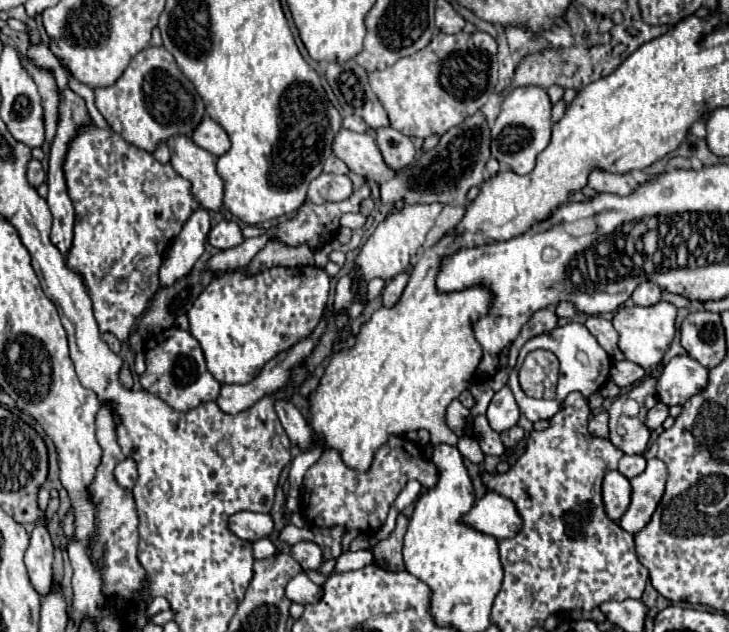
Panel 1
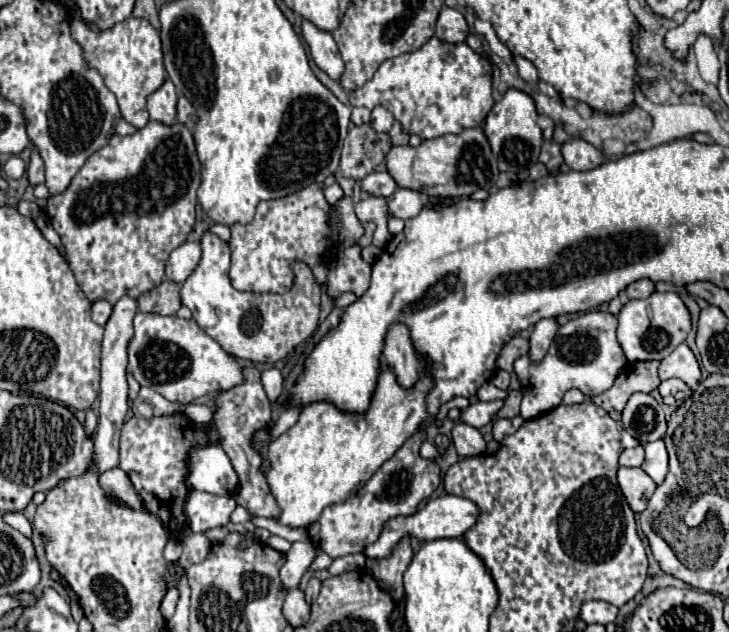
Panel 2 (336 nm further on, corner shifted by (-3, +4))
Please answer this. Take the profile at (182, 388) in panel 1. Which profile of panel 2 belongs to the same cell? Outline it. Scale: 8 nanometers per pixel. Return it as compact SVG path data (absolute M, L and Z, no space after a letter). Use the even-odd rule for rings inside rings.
M136 313L134 339L128 345L128 357L128 371L140 385L150 387L168 401L182 405L188 405L208 393L228 391L244 383L244 373L238 361L224 353L222 347L196 325L194 319Z

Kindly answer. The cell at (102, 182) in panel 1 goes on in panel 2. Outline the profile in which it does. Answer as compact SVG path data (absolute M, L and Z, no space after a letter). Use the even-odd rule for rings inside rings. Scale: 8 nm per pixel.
M150 121L134 135L112 135L106 147L88 157L64 193L48 197L46 215L64 243L76 283L92 303L104 299L114 305L124 295L140 297L162 283L168 255L186 241L194 227L198 187L200 161L196 159L192 133L182 123L166 127Z

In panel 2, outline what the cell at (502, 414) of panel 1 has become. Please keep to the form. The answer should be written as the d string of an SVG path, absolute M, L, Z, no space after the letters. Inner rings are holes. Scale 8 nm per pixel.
M496 399L496 401L490 401L490 403L478 401L478 403L474 403L474 405L470 405L470 407L466 407L466 409L462 411L460 421L464 421L464 423L480 429L480 427L492 423L492 419L496 417L496 411L498 411L502 405L504 405L504 399Z

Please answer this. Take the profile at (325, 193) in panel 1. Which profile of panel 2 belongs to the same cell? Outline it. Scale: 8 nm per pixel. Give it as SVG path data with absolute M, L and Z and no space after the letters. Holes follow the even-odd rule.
M374 171L372 175L366 175L360 181L360 187L372 197L390 197L396 191L396 183L386 171Z

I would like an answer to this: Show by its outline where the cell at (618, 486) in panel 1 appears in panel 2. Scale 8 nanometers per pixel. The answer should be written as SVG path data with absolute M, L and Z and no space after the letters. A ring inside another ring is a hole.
M630 467L618 469L618 485L620 485L630 509L636 515L640 515L646 509L652 493L656 489L656 483L642 469L630 469Z

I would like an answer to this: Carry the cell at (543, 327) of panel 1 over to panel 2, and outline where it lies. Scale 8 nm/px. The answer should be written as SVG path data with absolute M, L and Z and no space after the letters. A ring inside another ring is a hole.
M516 335L516 337L512 337L512 339L504 345L504 349L502 349L500 357L498 357L496 367L498 367L498 369L504 369L504 371L508 371L508 373L512 373L512 363L514 363L514 359L518 359L518 357L522 357L522 355L526 355L526 353L528 353L528 339Z

